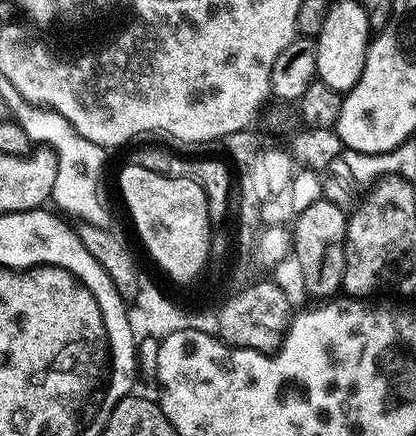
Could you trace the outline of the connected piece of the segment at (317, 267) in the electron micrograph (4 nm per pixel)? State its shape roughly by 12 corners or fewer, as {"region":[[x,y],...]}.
{"region":[[322,196],[296,215],[292,253],[310,295],[342,289],[345,214]]}

